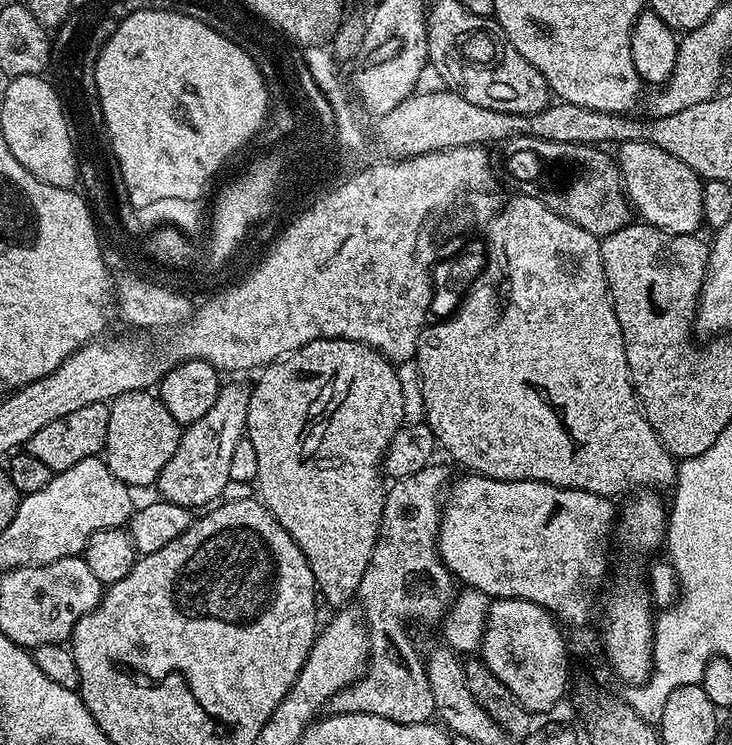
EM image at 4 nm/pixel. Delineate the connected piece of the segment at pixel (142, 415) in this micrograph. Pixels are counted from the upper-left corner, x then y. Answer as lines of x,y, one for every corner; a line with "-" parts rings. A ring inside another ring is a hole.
148,390
116,396
108,404
108,409
110,426
106,426
106,442
102,453
104,463
110,474
114,474
114,478
118,478
129,488
151,489
162,474
166,462
174,458
174,450
178,450
181,424
174,422
170,410
166,410
159,395

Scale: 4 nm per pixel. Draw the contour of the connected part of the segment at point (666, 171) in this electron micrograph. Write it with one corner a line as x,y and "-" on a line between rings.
631,140
619,145
618,152
620,178
633,213
643,223
652,224
664,232
693,235
697,231
696,227
701,227
704,221
704,186
699,174
690,170
686,162
674,158
674,154
666,154
666,150
645,140

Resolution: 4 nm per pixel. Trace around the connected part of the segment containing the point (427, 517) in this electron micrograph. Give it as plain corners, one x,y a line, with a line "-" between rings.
433,462
418,470
418,474
406,474
406,478
398,478
387,485
382,506
382,522
378,538
374,542
374,554
366,566
366,574
362,574
358,593
358,608
368,630
368,666
355,684
334,694
334,698
328,702
329,713
361,712
390,718
390,722
403,724
427,724
436,716
434,694
430,694
430,682
424,669
424,661
421,653
416,653
404,623
408,616
443,621
458,591
457,581
442,562
440,549
436,546
436,540
440,536
442,493
449,484
447,470
439,462

